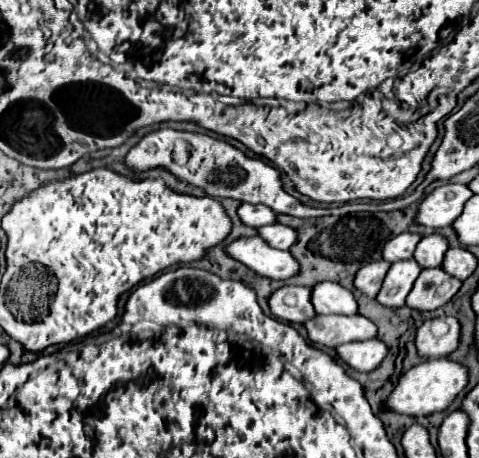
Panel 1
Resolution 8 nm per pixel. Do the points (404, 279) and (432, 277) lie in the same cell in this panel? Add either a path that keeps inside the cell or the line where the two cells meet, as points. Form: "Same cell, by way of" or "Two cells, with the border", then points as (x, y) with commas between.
Two cells, with the border (406, 308), (406, 298), (412, 291), (414, 282), (416, 282), (423, 269)

